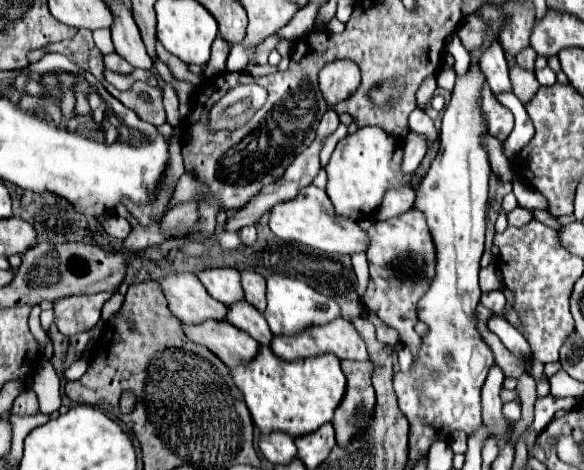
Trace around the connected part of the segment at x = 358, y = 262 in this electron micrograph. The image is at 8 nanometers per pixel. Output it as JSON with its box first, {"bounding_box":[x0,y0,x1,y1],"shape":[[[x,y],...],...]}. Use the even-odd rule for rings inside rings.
{"bounding_box":[352,252,368,294],"shape":[[[358,252],[358,254],[354,254],[354,258],[352,258],[352,266],[354,266],[354,270],[356,270],[356,276],[358,276],[358,294],[362,294],[362,290],[364,290],[364,286],[366,286],[366,282],[368,282],[368,262],[366,262],[366,254],[364,252]]]}

